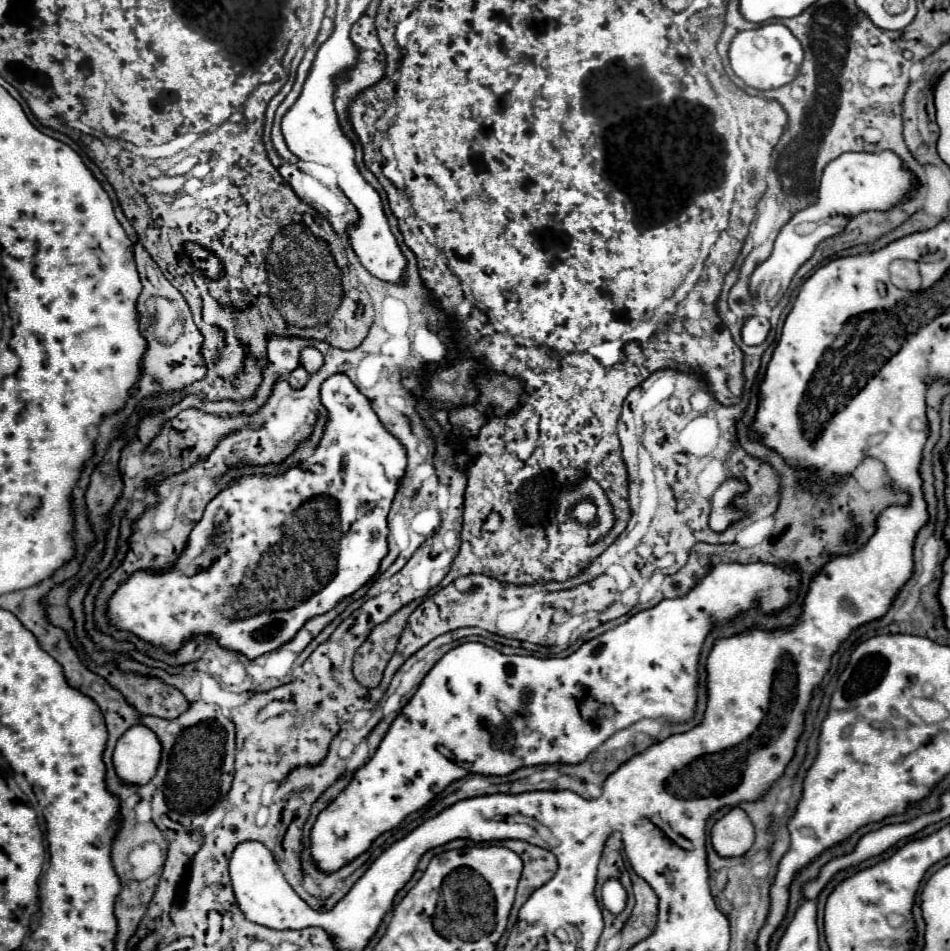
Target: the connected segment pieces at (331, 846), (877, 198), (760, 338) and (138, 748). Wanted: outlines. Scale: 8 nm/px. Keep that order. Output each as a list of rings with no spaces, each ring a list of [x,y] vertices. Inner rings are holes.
[[[719,563],[713,565],[707,577],[703,577],[683,599],[663,599],[659,605],[639,611],[623,625],[583,643],[565,659],[503,655],[483,643],[463,643],[451,649],[425,675],[413,699],[393,721],[377,753],[353,775],[355,779],[351,779],[345,791],[341,791],[341,795],[319,813],[311,831],[311,855],[317,867],[327,873],[341,869],[365,853],[381,833],[397,827],[409,813],[425,807],[449,783],[461,779],[463,767],[453,759],[443,757],[439,747],[449,749],[457,761],[471,763],[473,771],[479,775],[509,775],[529,765],[583,763],[587,755],[605,743],[615,731],[625,729],[643,717],[665,717],[679,723],[691,719],[697,701],[695,687],[699,653],[703,639],[711,629],[711,621],[729,621],[739,611],[753,607],[757,601],[765,613],[783,609],[795,597],[797,587],[799,573],[787,567]],[[493,733],[499,733],[499,747],[495,747]]]
[[[843,153],[841,157],[833,159],[821,177],[819,185],[819,195],[817,201],[811,203],[809,207],[797,211],[785,227],[779,231],[773,253],[769,259],[765,259],[757,269],[751,273],[749,279],[749,293],[751,293],[751,303],[755,307],[767,305],[773,309],[789,289],[789,283],[797,269],[813,255],[815,247],[827,239],[843,231],[851,217],[863,213],[863,211],[887,211],[897,201],[903,201],[907,193],[913,187],[911,173],[903,167],[901,159],[891,153]]]
[[[753,315],[743,321],[741,339],[745,345],[761,345],[769,333],[769,319],[763,315]]]
[[[131,727],[117,741],[113,767],[117,777],[127,785],[147,785],[159,767],[161,745],[147,727]]]

